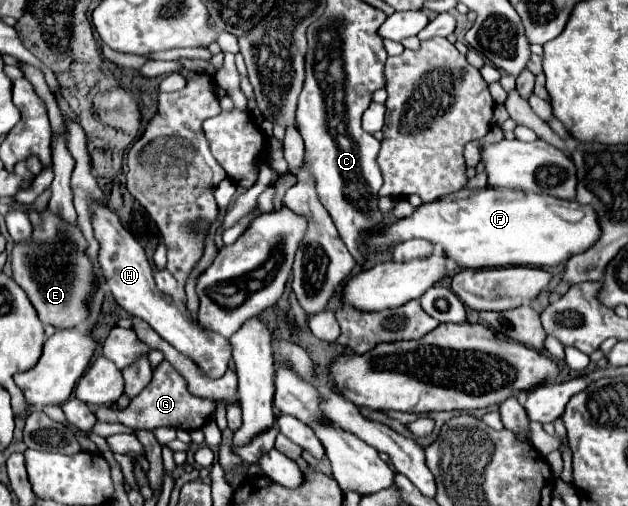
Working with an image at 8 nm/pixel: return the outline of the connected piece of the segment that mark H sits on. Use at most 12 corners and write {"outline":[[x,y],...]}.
{"outline":[[90,203],[114,299],[212,379],[230,341],[202,335],[158,291],[142,245],[108,203]]}

